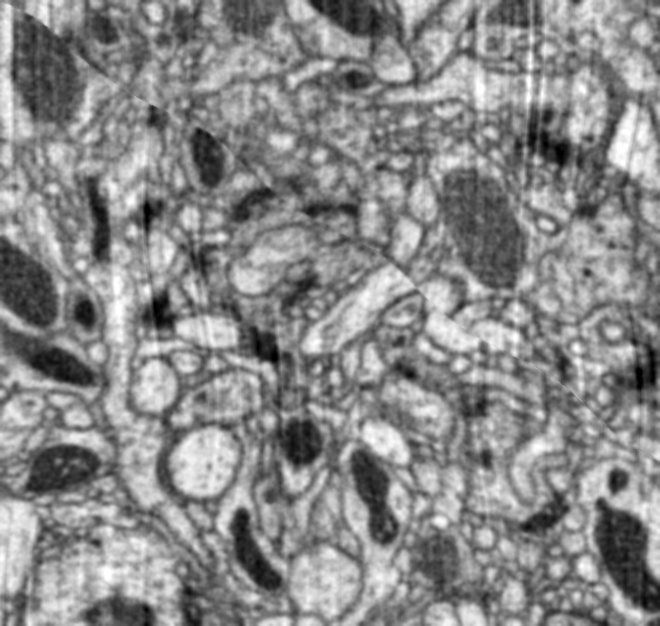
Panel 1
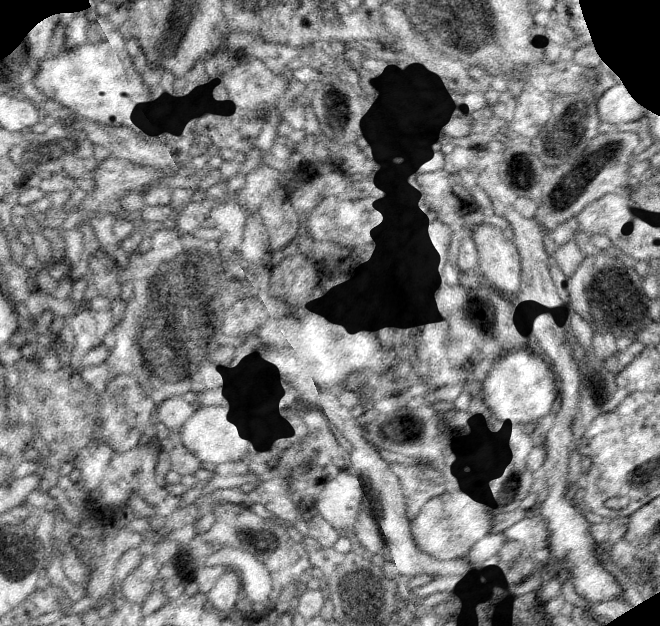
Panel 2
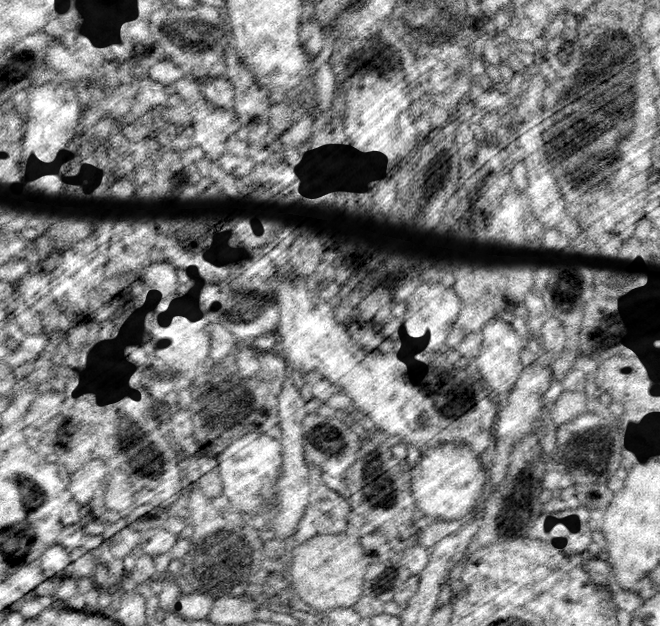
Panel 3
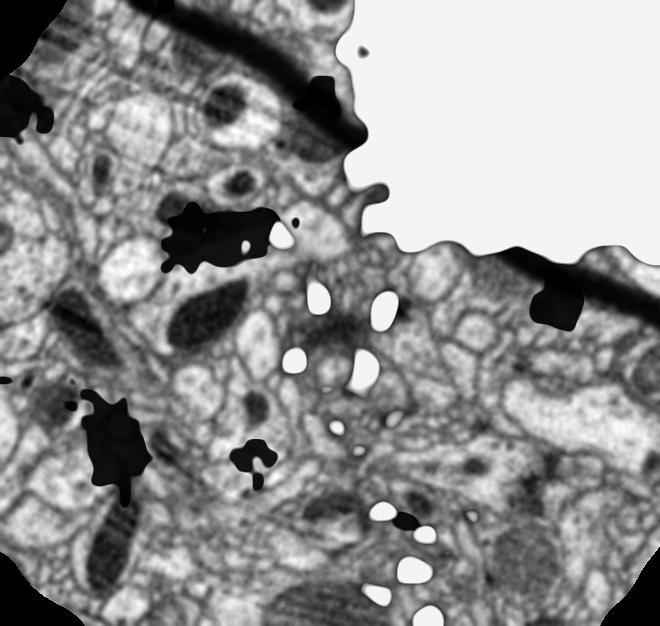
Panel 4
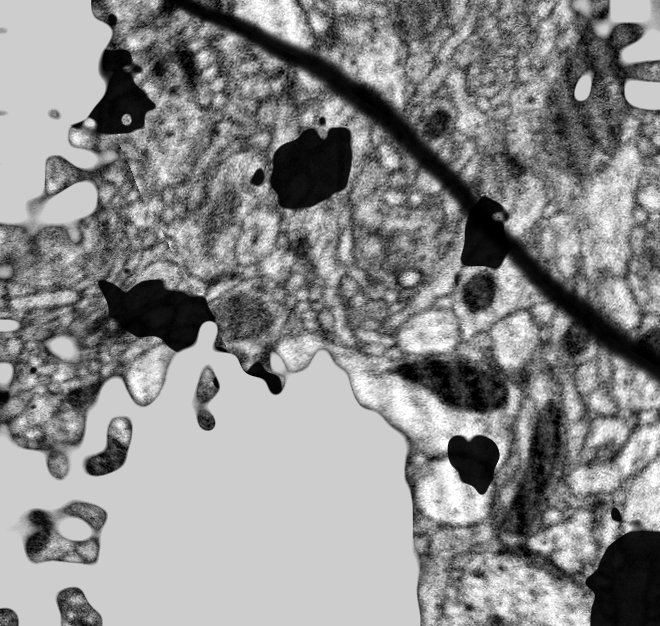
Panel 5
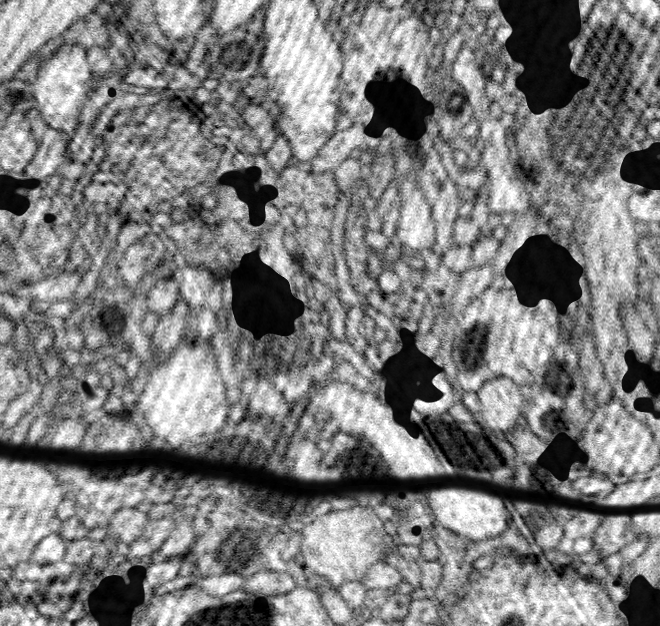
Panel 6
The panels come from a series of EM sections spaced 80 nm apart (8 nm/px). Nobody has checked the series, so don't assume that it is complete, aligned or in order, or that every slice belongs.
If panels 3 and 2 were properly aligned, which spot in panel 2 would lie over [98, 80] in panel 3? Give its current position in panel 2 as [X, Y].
[5, 220]

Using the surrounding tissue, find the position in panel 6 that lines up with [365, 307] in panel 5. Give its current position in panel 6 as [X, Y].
[374, 346]

